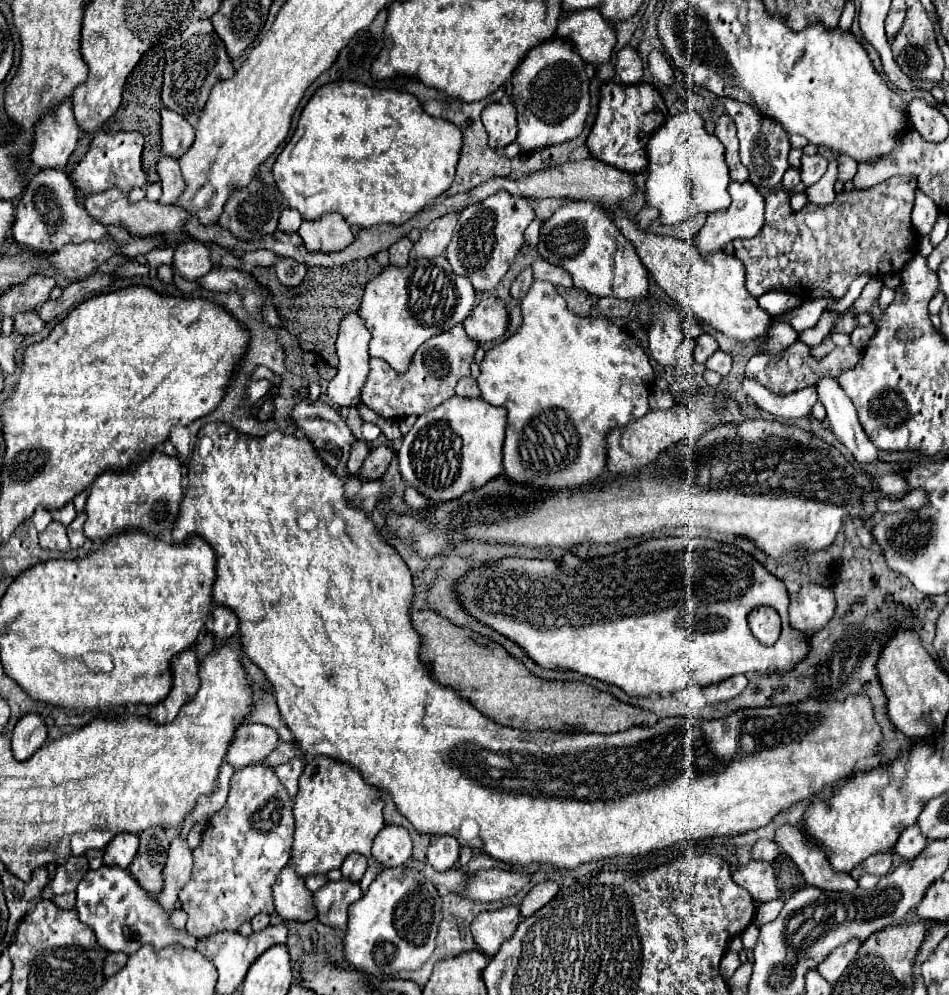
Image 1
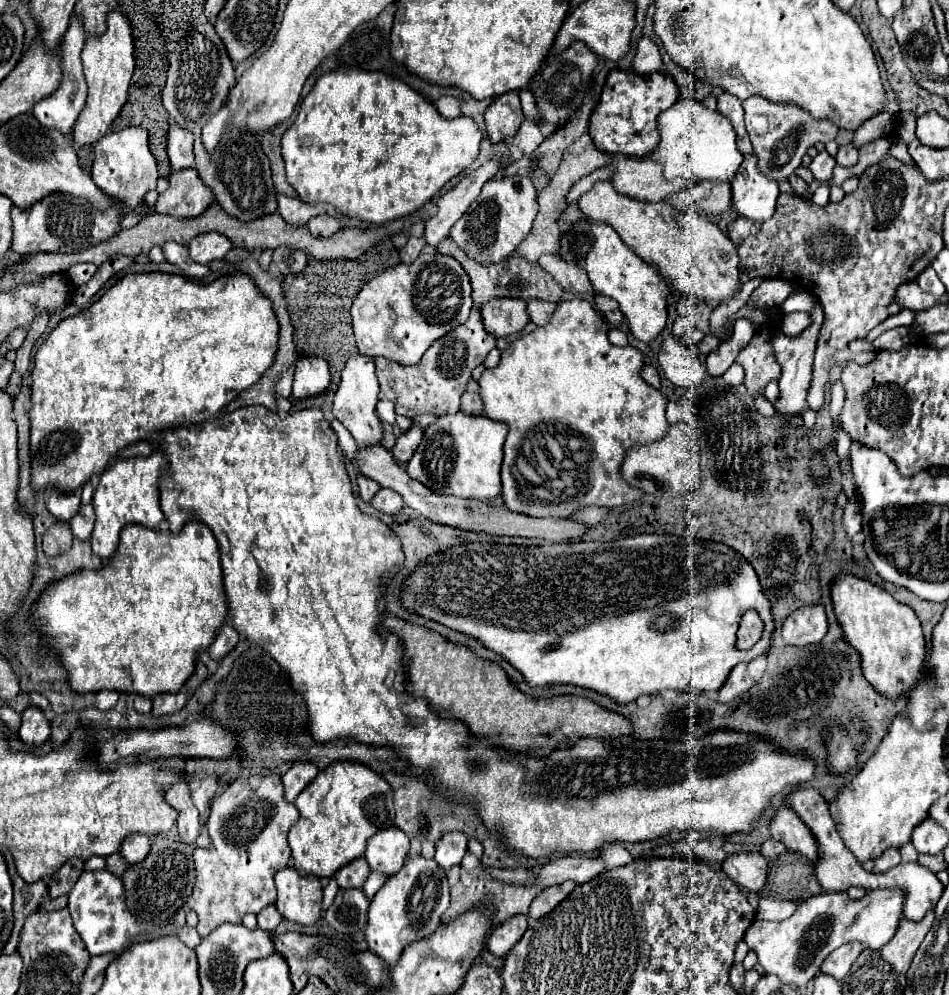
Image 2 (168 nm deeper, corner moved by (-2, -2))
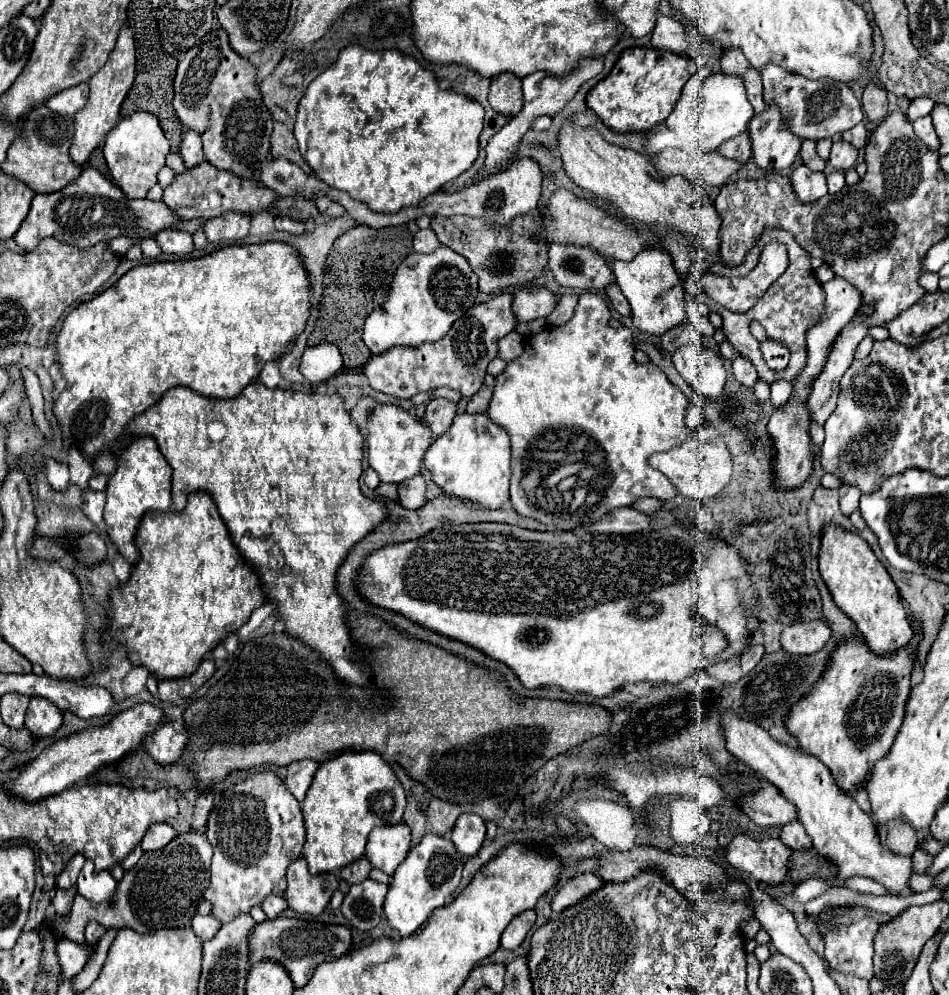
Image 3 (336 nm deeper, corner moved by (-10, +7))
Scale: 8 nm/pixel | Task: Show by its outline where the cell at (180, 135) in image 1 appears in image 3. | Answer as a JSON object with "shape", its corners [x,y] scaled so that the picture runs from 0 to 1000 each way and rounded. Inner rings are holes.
{"shape":[[[200,130],[194,134],[194,142],[192,142],[190,154],[192,154],[194,166],[196,166],[198,170],[202,170],[204,166],[211,166],[211,164],[215,162],[215,154],[213,154],[211,140],[209,140]]]}

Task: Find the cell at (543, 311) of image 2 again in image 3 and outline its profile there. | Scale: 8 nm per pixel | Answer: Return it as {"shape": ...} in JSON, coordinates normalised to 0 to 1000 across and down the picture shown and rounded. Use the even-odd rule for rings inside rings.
{"shape":[[[592,296],[592,298],[588,301],[588,307],[586,307],[584,315],[577,319],[577,325],[580,325],[582,329],[596,327],[596,325],[603,321],[603,317],[605,317],[607,307],[609,307],[609,298],[607,298],[607,296]]]}

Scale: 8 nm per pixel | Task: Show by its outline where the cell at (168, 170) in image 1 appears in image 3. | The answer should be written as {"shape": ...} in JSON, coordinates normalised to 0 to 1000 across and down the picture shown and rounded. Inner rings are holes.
{"shape":[[[219,162],[194,172],[192,176],[188,176],[175,190],[171,196],[171,202],[190,218],[194,220],[226,220],[230,216],[234,216],[236,212],[253,212],[253,214],[278,214],[282,210],[289,208],[289,204],[293,202],[291,192],[278,188],[276,184],[272,186],[270,182],[257,180],[257,178],[249,178],[242,172],[232,172],[226,166],[221,166]]]}

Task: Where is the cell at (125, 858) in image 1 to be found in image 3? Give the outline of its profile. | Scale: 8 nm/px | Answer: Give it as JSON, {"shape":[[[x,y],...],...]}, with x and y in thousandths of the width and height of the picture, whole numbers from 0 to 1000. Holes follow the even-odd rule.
{"shape":[[[162,827],[154,835],[154,839],[152,839],[148,849],[150,849],[152,855],[164,855],[164,853],[175,851],[183,841],[185,841],[185,835],[177,827]]]}

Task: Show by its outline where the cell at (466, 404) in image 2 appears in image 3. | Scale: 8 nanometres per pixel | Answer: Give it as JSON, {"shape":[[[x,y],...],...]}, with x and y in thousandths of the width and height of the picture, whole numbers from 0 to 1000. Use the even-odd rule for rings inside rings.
{"shape":[[[512,377],[510,387],[504,391],[504,395],[491,407],[491,415],[512,415],[514,405],[516,405],[516,399],[521,395],[521,385],[523,385],[523,381],[518,377]]]}

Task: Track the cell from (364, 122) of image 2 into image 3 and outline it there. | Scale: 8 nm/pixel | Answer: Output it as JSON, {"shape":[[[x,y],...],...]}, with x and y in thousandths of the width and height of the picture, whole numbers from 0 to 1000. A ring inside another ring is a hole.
{"shape":[[[369,45],[365,47],[356,61],[344,69],[341,73],[337,73],[322,89],[316,106],[314,106],[314,114],[312,114],[312,126],[310,126],[310,138],[314,142],[316,154],[320,156],[320,160],[325,162],[325,166],[329,168],[329,172],[348,188],[356,190],[356,192],[365,192],[369,198],[373,198],[375,202],[386,204],[392,212],[400,212],[400,214],[415,214],[421,212],[426,206],[438,206],[445,200],[449,200],[451,196],[455,196],[457,192],[462,192],[466,186],[470,186],[472,182],[481,180],[483,176],[487,176],[489,172],[493,172],[499,162],[504,160],[504,150],[506,150],[506,134],[508,134],[508,126],[510,126],[510,110],[493,99],[491,95],[485,95],[481,91],[474,89],[464,89],[462,81],[457,77],[455,71],[447,69],[438,59],[421,53],[419,49],[409,49],[409,51],[390,51],[381,45]]]}

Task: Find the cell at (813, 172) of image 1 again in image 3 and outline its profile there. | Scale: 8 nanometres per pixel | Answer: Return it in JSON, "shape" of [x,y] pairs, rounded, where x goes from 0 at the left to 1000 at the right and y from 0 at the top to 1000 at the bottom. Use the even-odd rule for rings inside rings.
{"shape":[[[883,142],[883,144],[877,146],[877,154],[875,154],[875,160],[872,162],[879,166],[879,170],[894,172],[894,170],[898,170],[902,166],[904,154],[906,152],[902,152],[902,148],[898,144]]]}

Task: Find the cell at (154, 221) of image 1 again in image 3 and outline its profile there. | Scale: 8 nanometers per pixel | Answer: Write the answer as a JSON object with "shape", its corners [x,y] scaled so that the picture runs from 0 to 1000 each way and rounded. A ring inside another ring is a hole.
{"shape":[[[40,106],[25,120],[25,134],[8,150],[8,158],[4,162],[2,172],[17,178],[19,182],[25,182],[38,194],[63,192],[74,182],[78,182],[80,176],[86,174],[86,170],[80,170],[80,166],[72,156],[76,138],[78,138],[76,118],[57,114],[48,106]],[[61,166],[63,166],[63,172],[61,172]]]}

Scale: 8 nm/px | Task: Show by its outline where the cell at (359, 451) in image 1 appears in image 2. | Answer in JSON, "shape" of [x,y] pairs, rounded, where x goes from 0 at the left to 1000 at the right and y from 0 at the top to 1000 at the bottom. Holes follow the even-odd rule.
{"shape":[[[379,476],[377,478],[377,492],[379,492],[379,501],[384,503],[384,505],[390,505],[392,503],[392,498],[400,492],[400,488],[394,484],[394,482],[390,482],[390,480],[386,480],[384,476]]]}

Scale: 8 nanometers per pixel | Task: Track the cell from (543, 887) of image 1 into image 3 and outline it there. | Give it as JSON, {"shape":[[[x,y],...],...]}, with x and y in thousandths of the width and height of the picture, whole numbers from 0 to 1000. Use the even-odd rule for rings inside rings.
{"shape":[[[613,877],[609,881],[605,881],[596,889],[592,889],[592,893],[584,899],[582,916],[590,918],[590,916],[607,910],[609,906],[613,906],[615,902],[620,902],[624,895],[632,893],[634,889],[636,889],[636,885],[630,879],[624,879],[624,877]]]}

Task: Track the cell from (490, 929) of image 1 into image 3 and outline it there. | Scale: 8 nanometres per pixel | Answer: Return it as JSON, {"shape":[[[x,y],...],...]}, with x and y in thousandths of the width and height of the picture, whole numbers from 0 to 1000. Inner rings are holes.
{"shape":[[[552,916],[550,920],[542,922],[529,938],[529,944],[527,944],[529,952],[531,954],[546,954],[548,948],[552,946],[552,942],[556,940],[556,936],[563,934],[563,930],[565,930],[565,916]]]}

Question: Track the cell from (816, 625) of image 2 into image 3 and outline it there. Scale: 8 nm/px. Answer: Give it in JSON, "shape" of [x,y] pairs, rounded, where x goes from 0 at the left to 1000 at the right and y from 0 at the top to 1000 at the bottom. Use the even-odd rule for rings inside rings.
{"shape":[[[851,624],[851,626],[839,626],[826,632],[822,646],[824,652],[832,658],[856,658],[864,654],[870,644],[875,642],[875,630],[870,624]]]}

